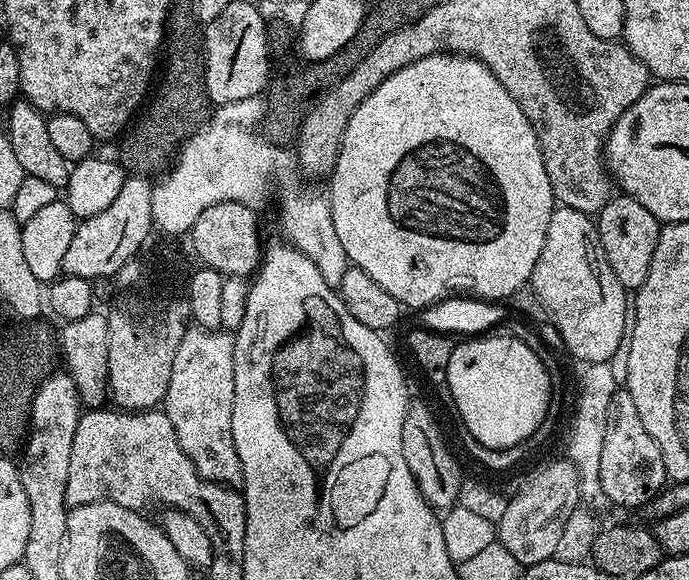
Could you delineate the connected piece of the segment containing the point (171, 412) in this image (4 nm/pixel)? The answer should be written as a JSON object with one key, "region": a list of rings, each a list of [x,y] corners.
{"region":[[[189,327],[184,333],[169,386],[162,401],[162,410],[174,426],[178,446],[194,462],[196,473],[215,484],[236,486],[241,483],[238,450],[234,450],[232,411],[234,410],[234,346],[233,337],[224,330]]]}

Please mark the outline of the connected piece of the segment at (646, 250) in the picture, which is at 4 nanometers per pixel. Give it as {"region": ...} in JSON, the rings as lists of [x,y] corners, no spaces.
{"region":[[[623,194],[613,195],[612,199],[606,202],[606,206],[600,208],[595,221],[598,238],[602,242],[602,250],[606,254],[606,262],[610,262],[610,270],[614,270],[614,278],[618,278],[618,282],[625,290],[640,288],[642,282],[646,282],[646,274],[650,274],[650,258],[654,258],[654,246],[658,246],[661,221],[656,220],[654,214],[650,214],[650,210],[646,210],[646,206],[642,206],[642,202]]]}

